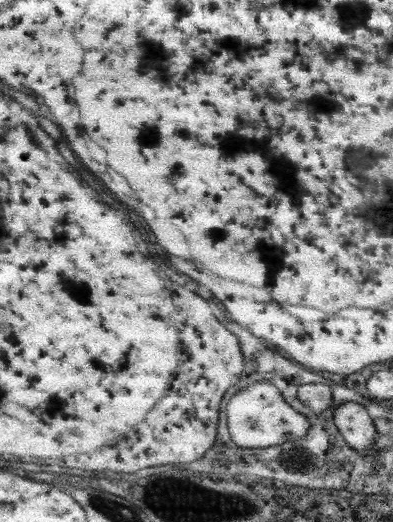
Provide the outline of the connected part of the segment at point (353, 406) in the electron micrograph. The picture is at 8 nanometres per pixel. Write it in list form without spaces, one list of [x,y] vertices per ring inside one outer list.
[[[344,402],[334,411],[334,420],[343,439],[360,455],[371,455],[372,442],[377,437],[373,422],[366,410],[356,402]]]

